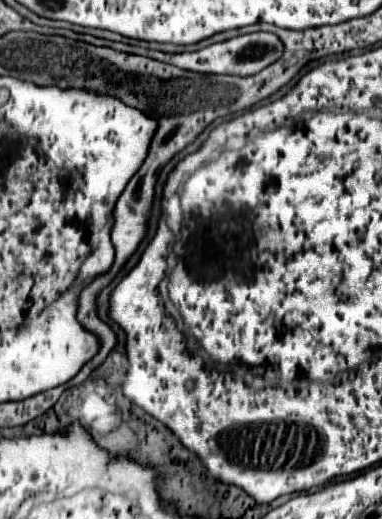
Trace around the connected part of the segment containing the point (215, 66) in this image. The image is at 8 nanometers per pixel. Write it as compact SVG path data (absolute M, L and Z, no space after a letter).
M256 32L256 34L246 34L246 36L238 36L220 44L212 44L208 48L202 48L198 52L182 52L182 54L164 54L164 52L156 52L156 50L144 50L144 48L134 48L132 54L142 54L160 62L168 62L172 66L178 66L182 70L192 70L192 72L200 72L200 74L236 74L236 76L252 76L260 70L264 70L268 64L274 64L276 60L280 60L280 56L284 54L284 44L280 42L280 38L276 38L270 32Z

